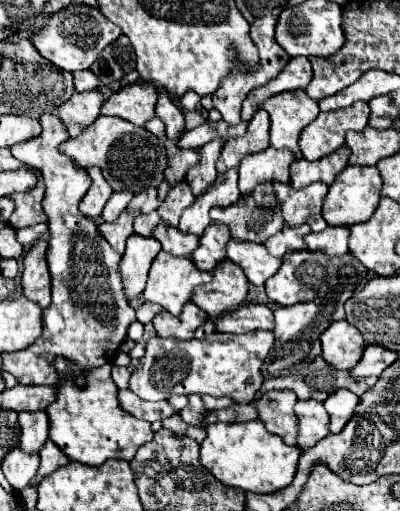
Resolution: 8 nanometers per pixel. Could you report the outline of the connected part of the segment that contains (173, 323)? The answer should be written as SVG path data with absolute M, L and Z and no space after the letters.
M187 303L181 311L181 315L171 315L167 311L161 311L155 315L153 327L159 337L175 337L181 341L193 339L193 333L197 327L201 327L207 321L207 313L203 313L197 305Z

